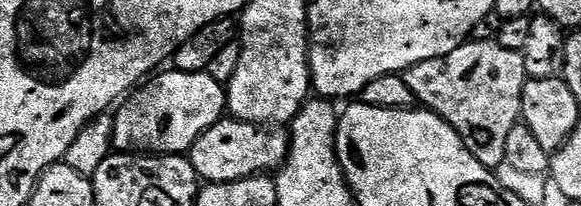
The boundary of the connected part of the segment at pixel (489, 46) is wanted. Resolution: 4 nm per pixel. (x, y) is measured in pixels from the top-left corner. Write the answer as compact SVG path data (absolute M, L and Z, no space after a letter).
M492 39L466 41L451 53L431 61L419 61L403 72L407 89L424 110L433 111L463 141L463 145L485 167L496 169L505 162L507 136L521 119L525 88L525 56L503 49Z

